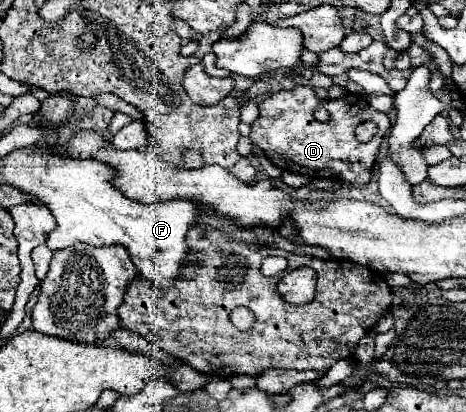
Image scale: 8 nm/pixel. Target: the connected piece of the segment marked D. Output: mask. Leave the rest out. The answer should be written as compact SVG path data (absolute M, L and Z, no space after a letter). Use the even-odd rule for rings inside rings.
M296 84L294 90L280 90L258 104L260 116L252 122L250 138L258 144L266 158L280 170L302 172L310 178L342 180L356 188L362 188L372 178L372 168L382 144L382 138L390 130L390 120L384 112L374 110L360 94L346 94L338 100L318 100L310 86ZM324 106L330 112L330 122L320 124L314 118L314 110ZM366 120L376 122L378 134L374 140L362 144L354 136L354 128Z

